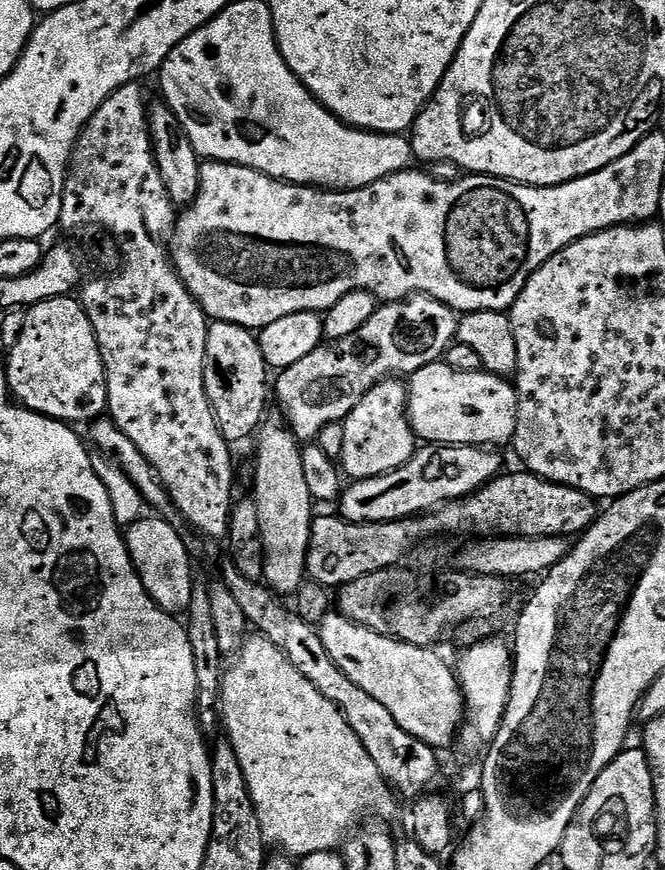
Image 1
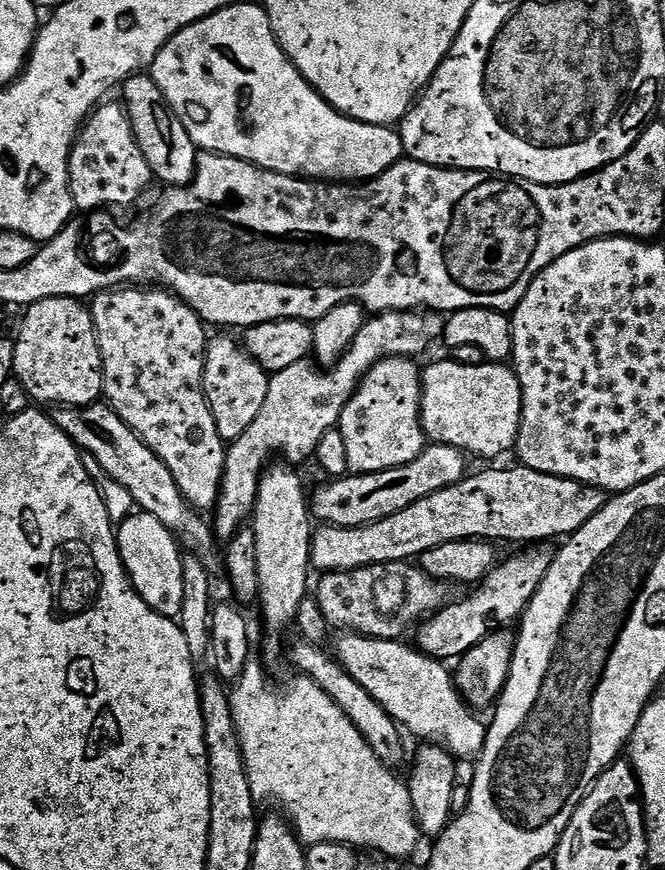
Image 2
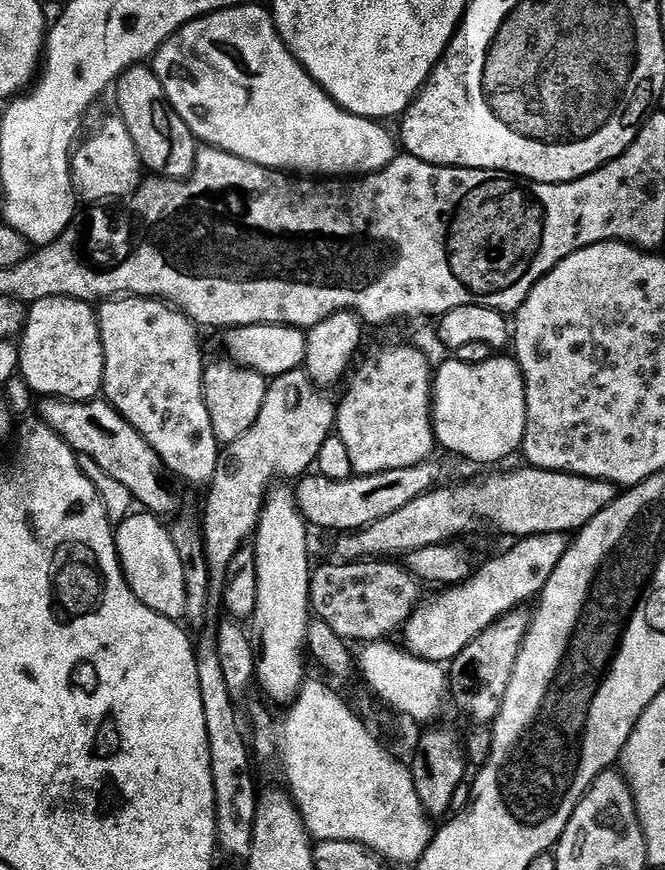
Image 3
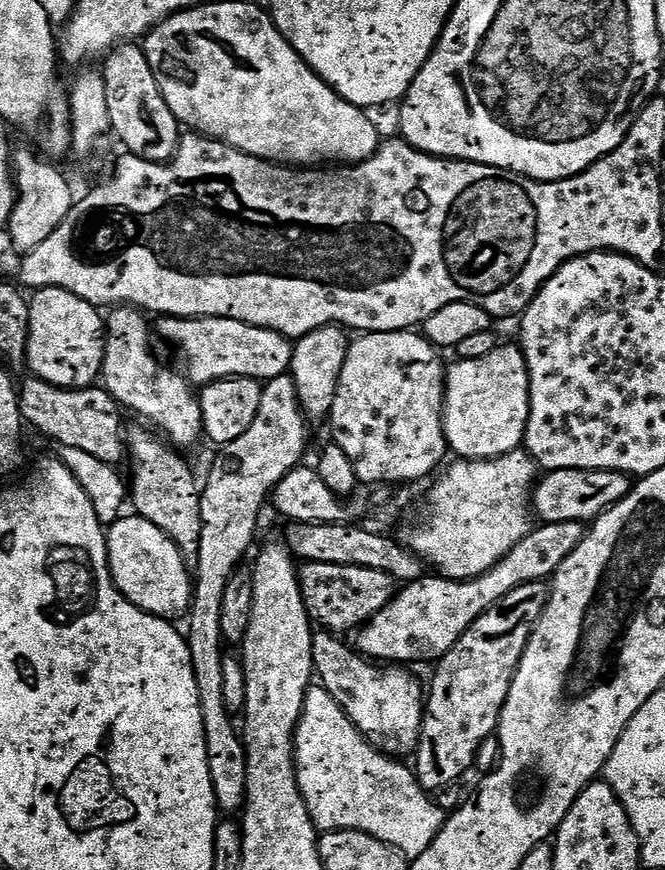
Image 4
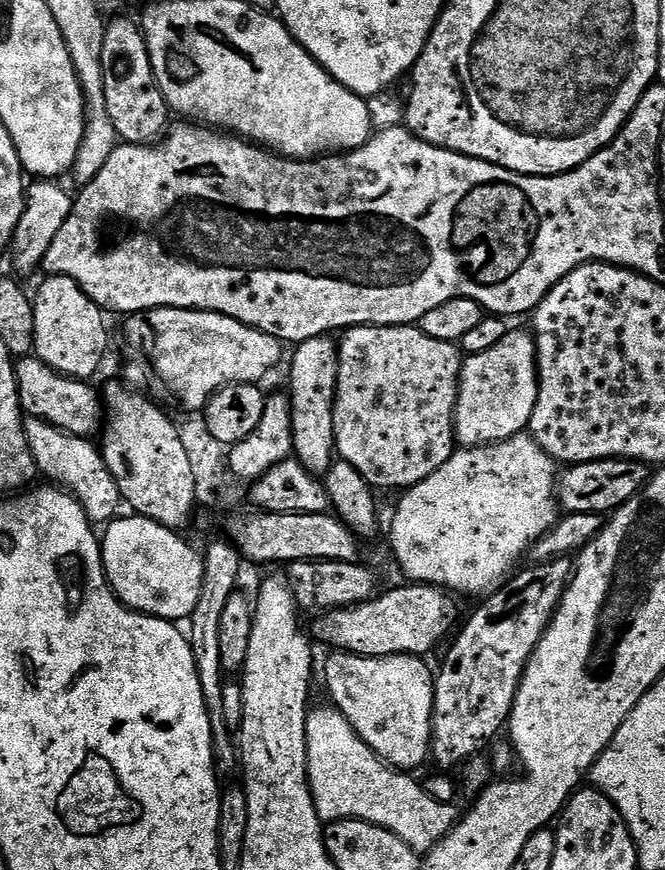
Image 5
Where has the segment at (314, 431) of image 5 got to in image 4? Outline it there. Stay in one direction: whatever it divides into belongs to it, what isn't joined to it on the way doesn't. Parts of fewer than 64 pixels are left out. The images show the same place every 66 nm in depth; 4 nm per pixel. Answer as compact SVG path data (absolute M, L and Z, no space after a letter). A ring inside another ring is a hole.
M338 324L322 326L310 334L299 337L293 343L290 375L298 390L300 409L309 421L329 419L334 406L334 394L338 394L338 378L346 362L349 343L349 333Z

